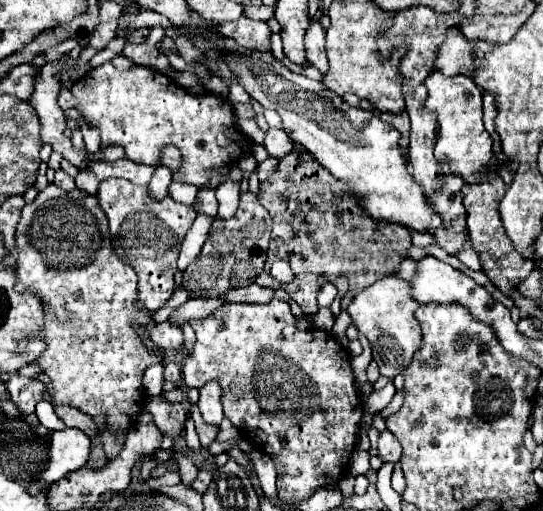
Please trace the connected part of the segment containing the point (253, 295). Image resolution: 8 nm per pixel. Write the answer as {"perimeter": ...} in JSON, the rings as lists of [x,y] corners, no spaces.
{"perimeter":[[[249,284],[245,288],[231,288],[219,296],[223,302],[245,302],[245,304],[267,304],[273,298],[271,288],[259,284]]]}

